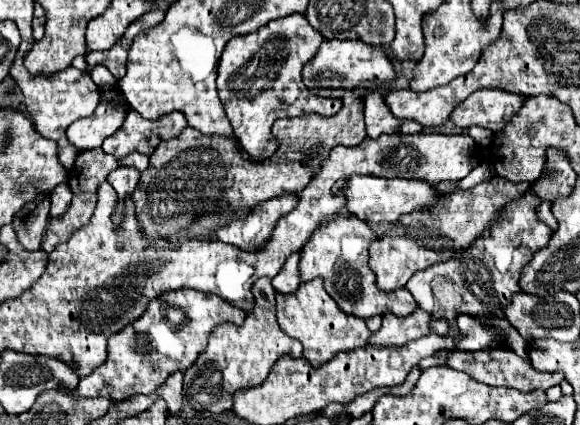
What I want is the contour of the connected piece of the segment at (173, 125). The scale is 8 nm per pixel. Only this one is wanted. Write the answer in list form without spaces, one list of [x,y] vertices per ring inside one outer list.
[[[129,110],[123,126],[109,138],[105,138],[103,142],[103,150],[107,154],[113,154],[113,156],[125,156],[129,152],[139,152],[139,154],[145,154],[145,156],[151,156],[153,150],[159,146],[159,142],[163,140],[169,140],[173,136],[179,136],[183,130],[187,128],[187,120],[185,116],[181,116],[181,112],[171,112],[169,116],[161,116],[161,120],[145,120],[141,114]]]

